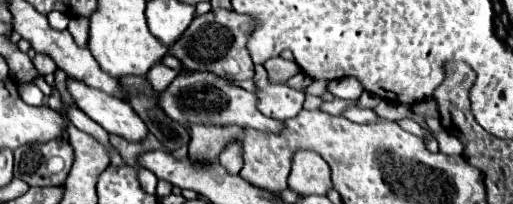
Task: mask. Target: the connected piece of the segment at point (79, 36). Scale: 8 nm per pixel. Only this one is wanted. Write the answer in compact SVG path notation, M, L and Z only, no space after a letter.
M70 18L68 32L72 34L74 42L82 48L88 46L88 18Z

